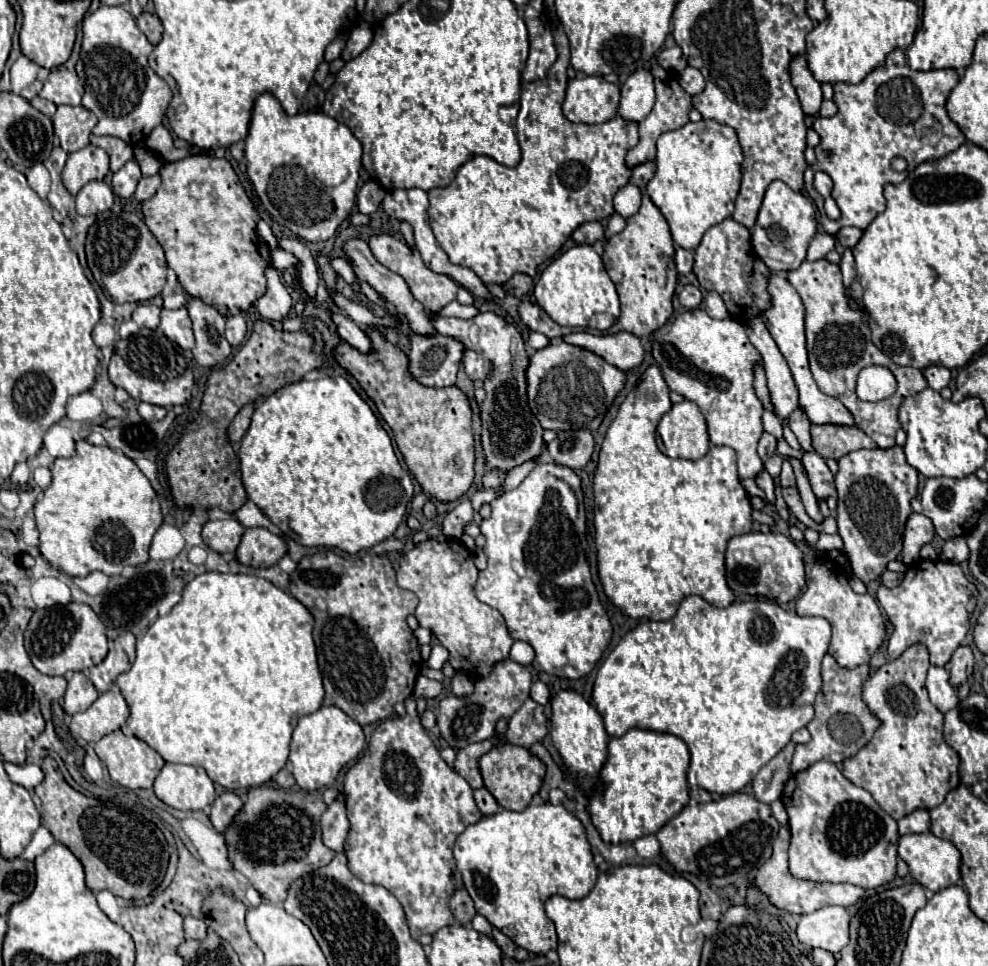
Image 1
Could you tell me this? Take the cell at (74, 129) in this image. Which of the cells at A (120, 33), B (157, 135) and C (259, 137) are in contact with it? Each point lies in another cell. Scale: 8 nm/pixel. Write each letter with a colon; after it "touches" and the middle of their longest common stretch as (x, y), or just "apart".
A: touches (87, 109)
B: apart
C: apart

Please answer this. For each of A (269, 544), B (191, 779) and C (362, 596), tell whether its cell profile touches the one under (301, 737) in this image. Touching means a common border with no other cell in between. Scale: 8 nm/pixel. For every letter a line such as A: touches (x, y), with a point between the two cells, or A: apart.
A: apart
B: apart
C: touches (345, 713)

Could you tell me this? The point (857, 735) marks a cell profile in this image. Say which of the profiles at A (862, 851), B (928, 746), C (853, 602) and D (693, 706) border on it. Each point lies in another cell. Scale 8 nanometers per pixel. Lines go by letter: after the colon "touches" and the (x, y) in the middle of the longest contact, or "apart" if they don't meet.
A: touches (816, 762)
B: touches (873, 716)
C: touches (842, 666)
D: touches (817, 693)

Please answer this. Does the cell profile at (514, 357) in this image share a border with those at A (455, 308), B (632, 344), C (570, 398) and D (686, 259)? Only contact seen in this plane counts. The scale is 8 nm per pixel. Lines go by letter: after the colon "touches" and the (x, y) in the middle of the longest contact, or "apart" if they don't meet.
A: touches (458, 318)
B: apart
C: touches (527, 397)
D: apart

